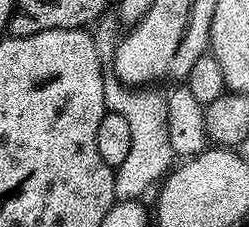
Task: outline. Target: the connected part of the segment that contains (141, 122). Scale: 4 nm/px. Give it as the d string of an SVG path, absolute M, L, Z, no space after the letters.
M113 73L104 74L106 109L112 113L120 113L120 117L125 117L128 121L128 133L132 137L128 157L116 168L114 173L114 194L119 200L141 200L142 194L150 186L153 188L171 170L172 164L175 162L172 137L168 137L166 95L158 91L161 90L135 89L133 86L119 81L118 76Z

